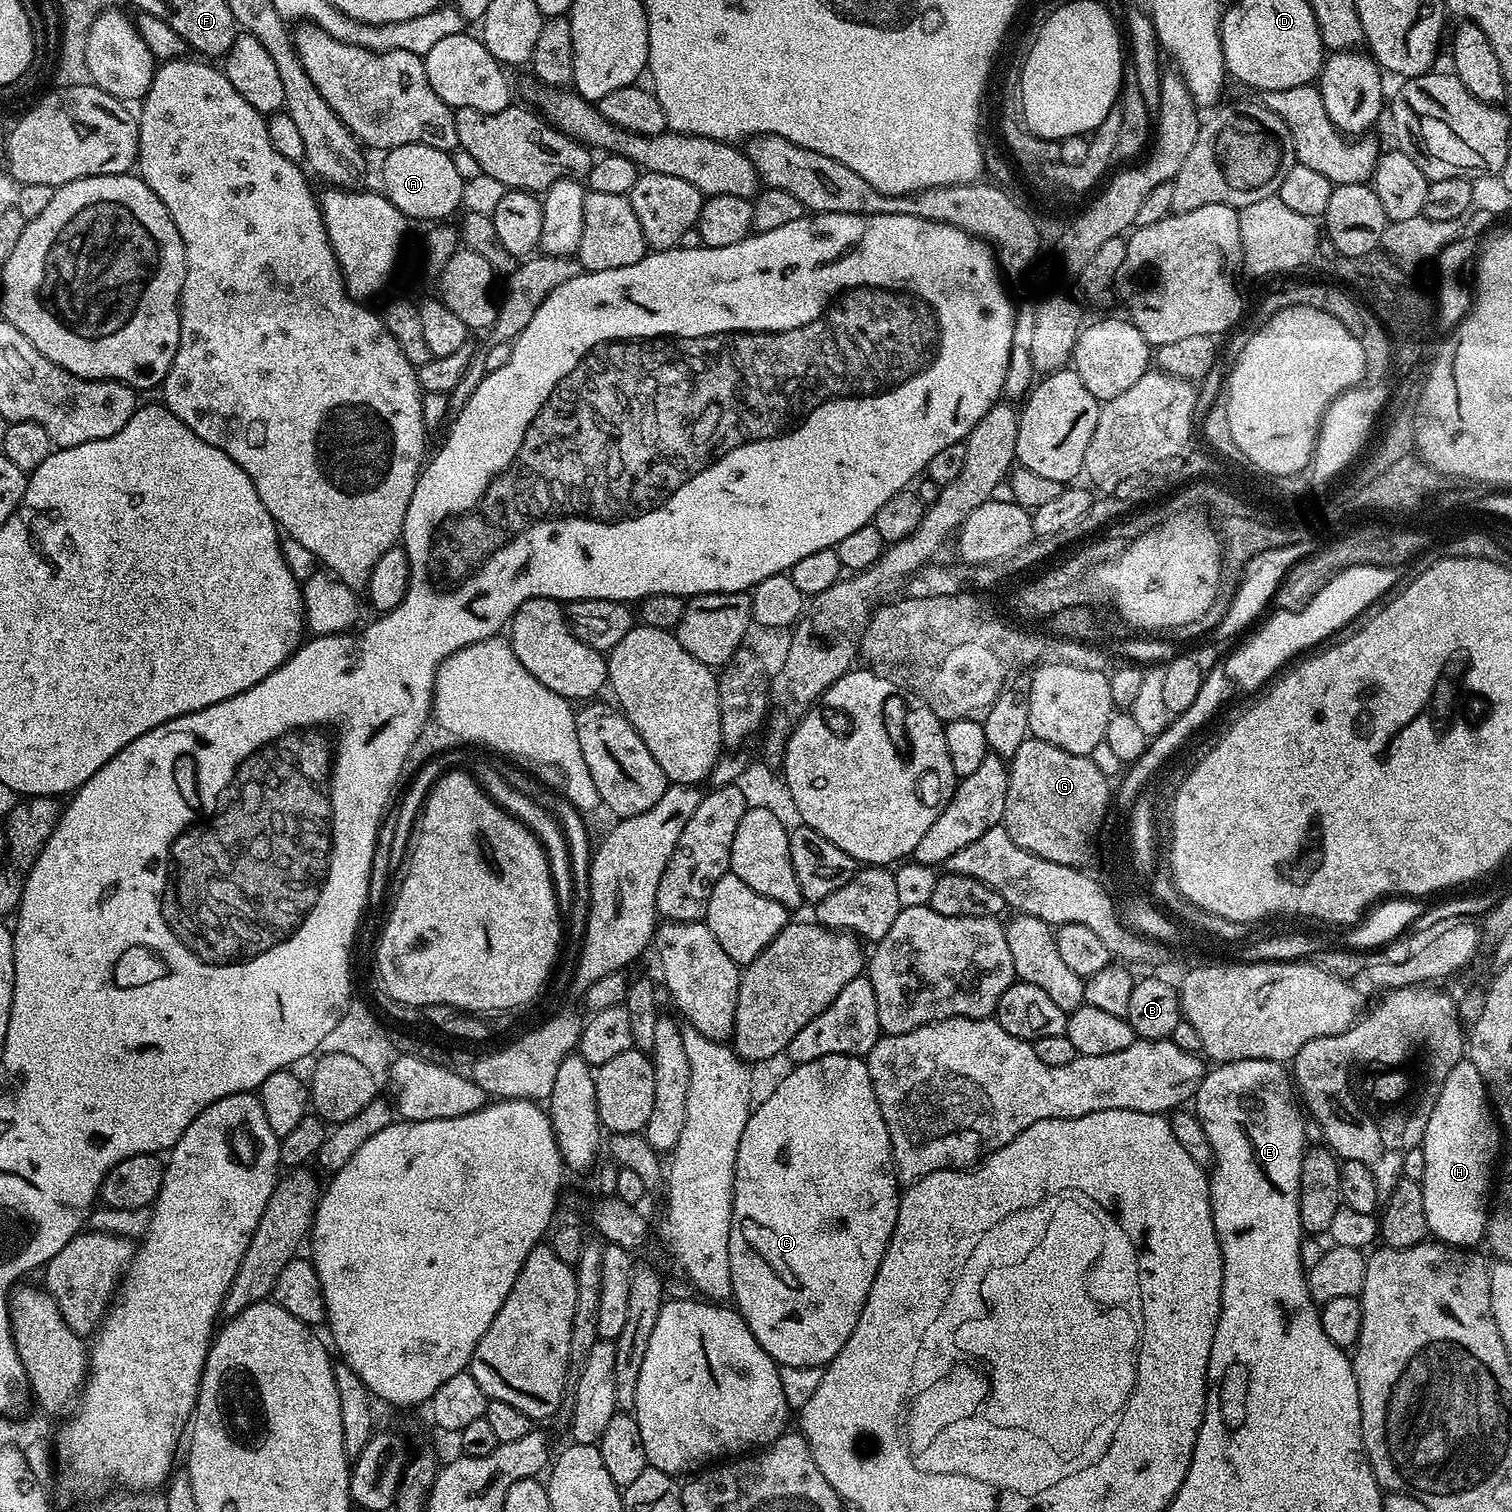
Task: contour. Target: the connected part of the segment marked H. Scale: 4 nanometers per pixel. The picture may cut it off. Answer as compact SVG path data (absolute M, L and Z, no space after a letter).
M1465 1058L1454 1066L1454 1070L1450 1070L1450 1074L1444 1079L1442 1090L1438 1094L1438 1102L1434 1106L1434 1110L1430 1114L1430 1122L1424 1131L1424 1139L1422 1147L1424 1157L1426 1158L1426 1170L1424 1171L1424 1179L1422 1187L1424 1190L1424 1201L1426 1202L1426 1222L1428 1223L1428 1231L1437 1241L1453 1246L1476 1246L1476 1243L1483 1241L1486 1236L1488 1227L1488 1214L1490 1211L1490 1184L1488 1188L1488 1163L1492 1160L1492 1155L1497 1155L1498 1149L1502 1144L1502 1133L1498 1127L1497 1121L1494 1119L1493 1109L1490 1107L1488 1093L1482 1082L1482 1078L1478 1074L1478 1070L1472 1064L1471 1060Z

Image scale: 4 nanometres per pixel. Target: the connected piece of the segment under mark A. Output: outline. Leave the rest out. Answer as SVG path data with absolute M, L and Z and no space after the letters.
M407 144L391 149L384 160L384 188L389 202L405 217L440 222L461 207L465 180L454 170L451 155L425 144Z

